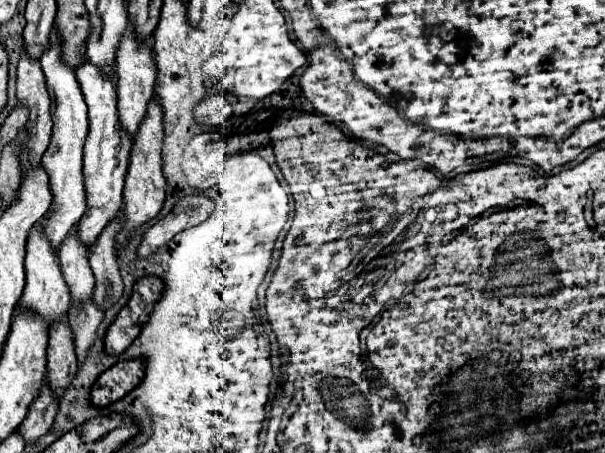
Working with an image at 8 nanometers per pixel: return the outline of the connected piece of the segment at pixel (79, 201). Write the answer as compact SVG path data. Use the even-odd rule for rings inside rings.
M52 32L50 48L40 58L42 70L46 74L48 92L52 98L52 122L54 122L52 142L46 150L46 154L42 156L42 168L48 174L50 192L52 192L52 208L48 210L48 214L42 222L42 228L44 228L44 236L48 238L50 246L56 252L62 246L62 242L66 240L66 236L70 234L70 228L74 228L74 224L82 218L82 214L86 210L86 192L84 192L84 174L82 174L82 156L84 156L82 148L84 148L86 134L88 134L88 106L84 102L84 96L82 96L80 84L74 76L74 70L62 62L60 50L62 50L60 38Z

